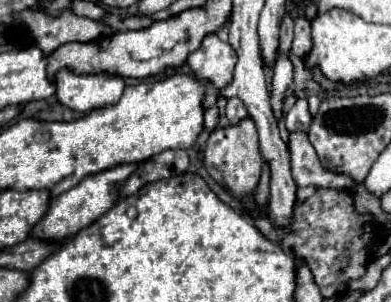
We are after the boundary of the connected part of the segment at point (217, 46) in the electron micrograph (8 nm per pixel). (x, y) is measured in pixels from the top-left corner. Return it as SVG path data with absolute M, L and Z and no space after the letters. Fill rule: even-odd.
M217 34L206 36L204 44L188 56L188 66L196 78L210 82L216 90L224 90L233 78L237 56L233 48Z

